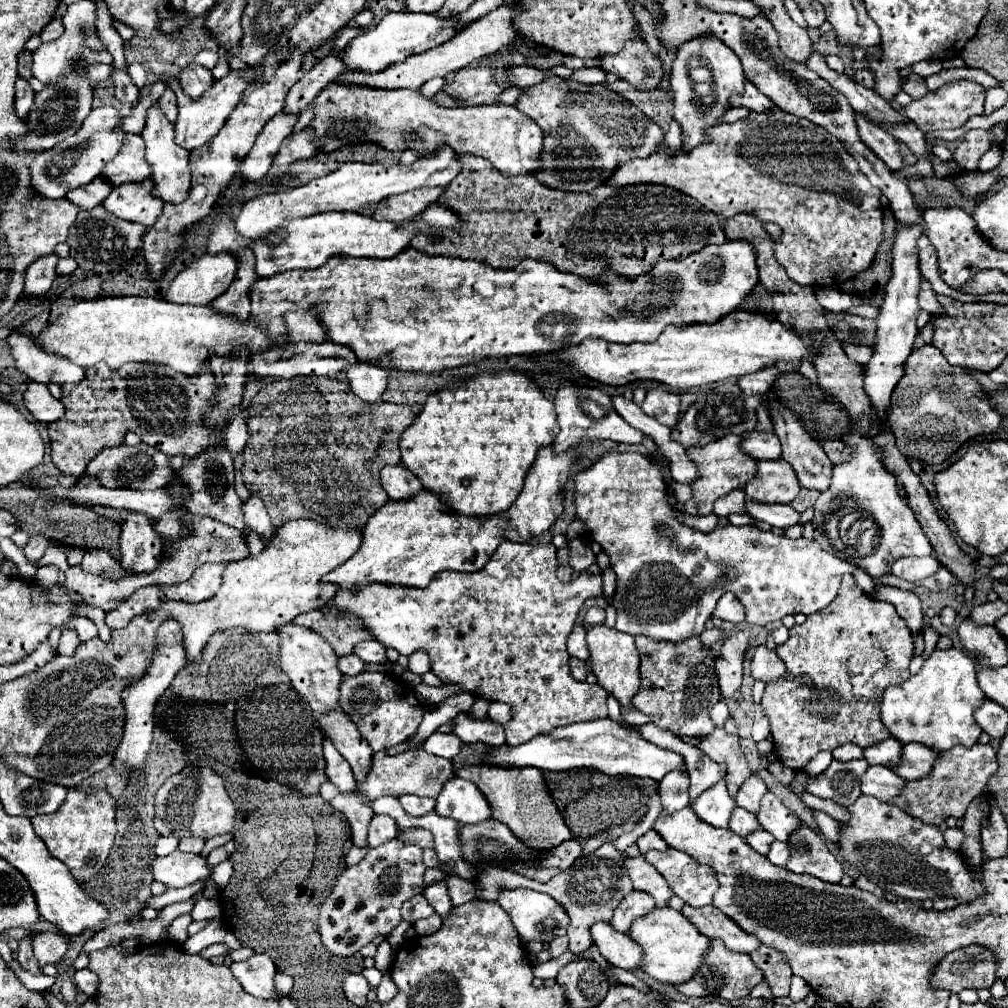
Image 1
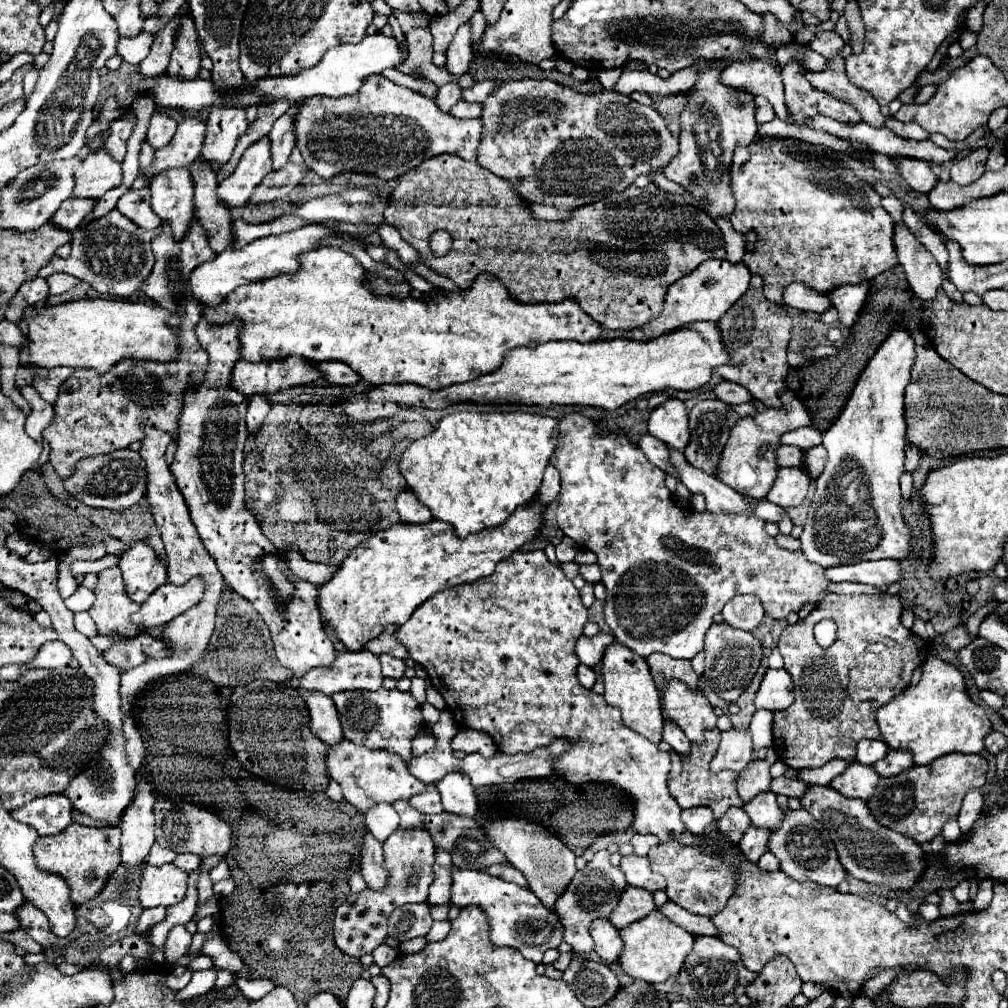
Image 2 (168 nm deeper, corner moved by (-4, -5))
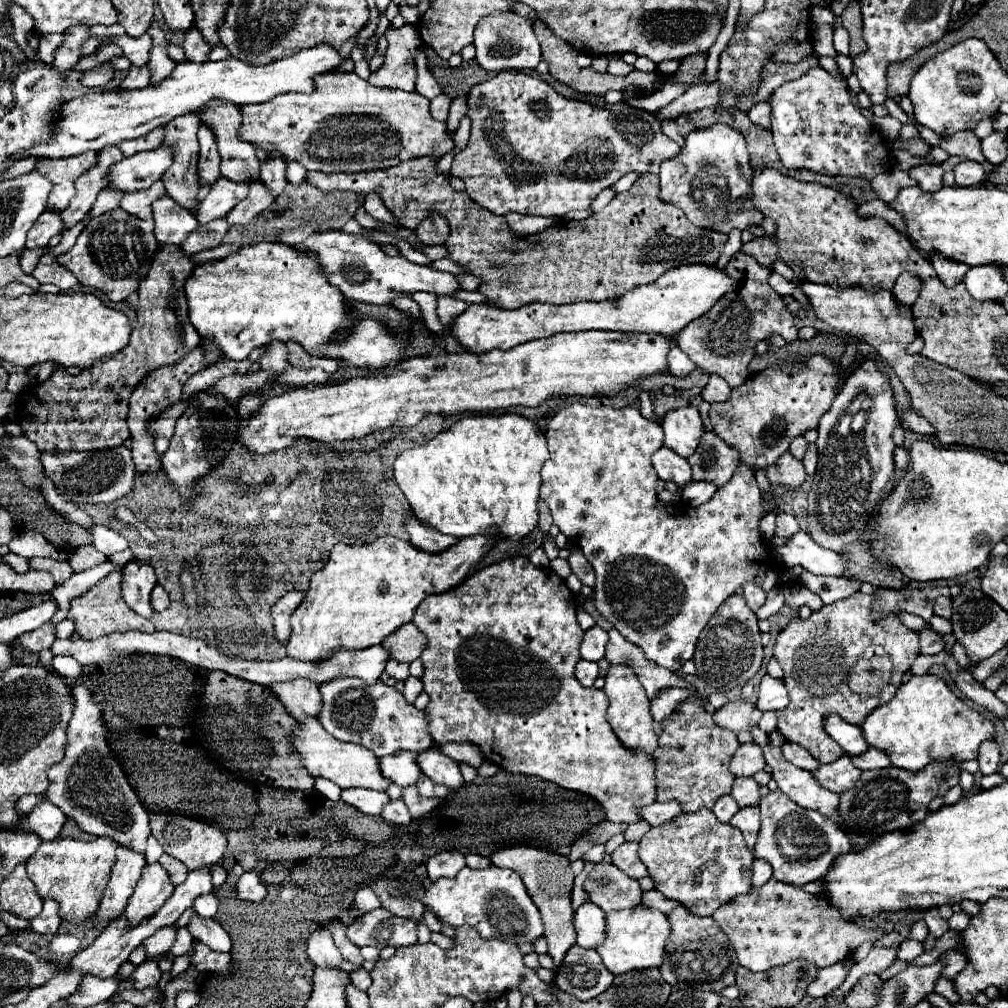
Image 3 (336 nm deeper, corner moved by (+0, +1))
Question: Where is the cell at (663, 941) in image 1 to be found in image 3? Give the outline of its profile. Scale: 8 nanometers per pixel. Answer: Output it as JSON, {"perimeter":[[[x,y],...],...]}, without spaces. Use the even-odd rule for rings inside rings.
{"perimeter":[[[642,905],[624,911],[610,911],[606,913],[606,939],[596,951],[602,957],[606,969],[614,975],[628,973],[632,969],[648,969],[660,967],[664,959],[664,943],[670,935],[670,923],[662,911],[646,909]]]}

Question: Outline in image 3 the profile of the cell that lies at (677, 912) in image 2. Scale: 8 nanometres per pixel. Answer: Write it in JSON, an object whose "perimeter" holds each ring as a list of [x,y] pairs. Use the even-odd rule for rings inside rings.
{"perimeter":[[[650,889],[650,891],[644,891],[644,893],[642,893],[642,905],[644,905],[644,907],[650,907],[650,909],[658,909],[658,911],[662,911],[662,913],[670,913],[672,909],[680,907],[680,903],[674,903],[674,901],[666,899],[666,897],[664,897],[660,891],[656,891],[656,889]]]}

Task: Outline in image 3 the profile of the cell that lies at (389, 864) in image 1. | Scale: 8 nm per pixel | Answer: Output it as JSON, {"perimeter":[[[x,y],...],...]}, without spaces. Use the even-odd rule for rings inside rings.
{"perimeter":[[[390,799],[384,809],[382,809],[382,819],[386,819],[388,823],[406,829],[412,821],[410,811],[406,811],[406,805],[402,803],[402,799]]]}

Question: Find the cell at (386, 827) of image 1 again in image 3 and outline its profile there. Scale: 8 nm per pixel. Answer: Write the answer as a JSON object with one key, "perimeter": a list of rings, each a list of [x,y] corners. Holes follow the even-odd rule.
{"perimeter":[[[350,787],[350,789],[342,789],[340,799],[348,805],[354,805],[356,809],[360,809],[366,815],[374,815],[380,817],[382,813],[382,803],[386,803],[388,795],[384,791],[372,791],[372,789],[362,789],[362,787]]]}

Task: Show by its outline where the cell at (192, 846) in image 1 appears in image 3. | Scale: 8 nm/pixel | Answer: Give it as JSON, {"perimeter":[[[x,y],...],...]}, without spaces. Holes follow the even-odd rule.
{"perimeter":[[[166,853],[160,857],[158,863],[166,869],[166,873],[168,873],[168,877],[170,877],[170,883],[172,883],[174,887],[180,885],[180,883],[186,879],[186,875],[188,875],[186,865],[184,865],[184,863],[178,863],[178,859],[174,859],[174,857],[166,855]]]}

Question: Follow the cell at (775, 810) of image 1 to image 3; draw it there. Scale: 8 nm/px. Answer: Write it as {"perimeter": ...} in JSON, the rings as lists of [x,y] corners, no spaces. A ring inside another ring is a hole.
{"perimeter":[[[736,777],[732,785],[732,797],[740,807],[752,807],[760,803],[760,787],[752,777]]]}

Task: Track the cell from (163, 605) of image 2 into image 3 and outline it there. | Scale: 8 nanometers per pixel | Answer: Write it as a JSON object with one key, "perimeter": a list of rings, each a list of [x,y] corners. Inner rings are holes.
{"perimeter":[[[156,585],[154,591],[152,591],[152,607],[154,607],[154,611],[164,611],[168,605],[170,605],[168,593],[162,589],[162,585]]]}

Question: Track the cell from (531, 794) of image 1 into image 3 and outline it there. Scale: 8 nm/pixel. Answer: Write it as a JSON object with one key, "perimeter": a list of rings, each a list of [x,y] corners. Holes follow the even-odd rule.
{"perimeter":[[[520,845],[520,847],[506,847],[496,851],[490,861],[496,867],[506,867],[512,869],[520,875],[528,895],[532,897],[534,905],[538,907],[540,915],[542,915],[542,925],[544,925],[544,937],[548,941],[548,955],[554,961],[552,973],[558,973],[560,963],[568,951],[568,947],[572,947],[576,943],[574,939],[574,927],[572,927],[572,903],[570,903],[570,893],[572,893],[572,885],[574,885],[574,873],[570,869],[570,861],[562,855],[556,853],[548,853],[536,847],[528,847],[528,845]]]}

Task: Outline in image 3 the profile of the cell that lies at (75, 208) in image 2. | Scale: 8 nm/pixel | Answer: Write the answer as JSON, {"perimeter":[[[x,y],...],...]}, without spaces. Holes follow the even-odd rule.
{"perimeter":[[[44,211],[34,227],[30,229],[30,235],[28,235],[28,241],[26,241],[26,247],[28,249],[36,249],[36,247],[48,247],[48,241],[62,233],[62,221],[58,219],[60,213],[52,213],[52,211]]]}

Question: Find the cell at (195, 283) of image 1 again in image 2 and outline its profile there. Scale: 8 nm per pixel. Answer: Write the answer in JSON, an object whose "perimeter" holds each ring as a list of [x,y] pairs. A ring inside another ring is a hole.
{"perimeter":[[[312,223],[312,225],[304,225],[300,229],[282,233],[282,235],[268,235],[262,239],[256,239],[252,243],[248,243],[242,249],[226,249],[222,253],[216,255],[214,261],[202,263],[198,265],[192,275],[190,275],[190,287],[194,293],[194,299],[202,305],[202,307],[218,307],[236,287],[248,285],[248,283],[258,283],[282,273],[296,273],[300,269],[300,261],[298,257],[308,253],[308,251],[316,251],[322,247],[322,241],[328,237],[338,237],[342,241],[352,241],[356,245],[360,245],[362,249],[368,249],[370,243],[362,237],[354,237],[350,233],[342,233],[342,231],[334,231],[322,223]]]}

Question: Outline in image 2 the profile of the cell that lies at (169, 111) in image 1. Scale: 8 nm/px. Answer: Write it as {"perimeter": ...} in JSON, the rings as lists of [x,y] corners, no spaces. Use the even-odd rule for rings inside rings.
{"perimeter":[[[156,109],[150,117],[150,127],[148,127],[148,133],[146,133],[146,139],[148,143],[154,147],[154,149],[162,149],[162,145],[168,145],[174,137],[174,131],[176,131],[176,121],[166,113],[166,111],[160,111]]]}

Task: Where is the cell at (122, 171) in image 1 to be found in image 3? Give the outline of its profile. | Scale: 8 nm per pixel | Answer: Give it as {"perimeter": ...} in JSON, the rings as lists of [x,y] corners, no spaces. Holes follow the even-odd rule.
{"perimeter":[[[84,151],[74,157],[42,159],[40,163],[36,163],[34,169],[52,181],[52,191],[48,193],[46,209],[62,211],[76,193],[74,181],[82,173],[86,173],[92,163],[96,163],[96,151]]]}

